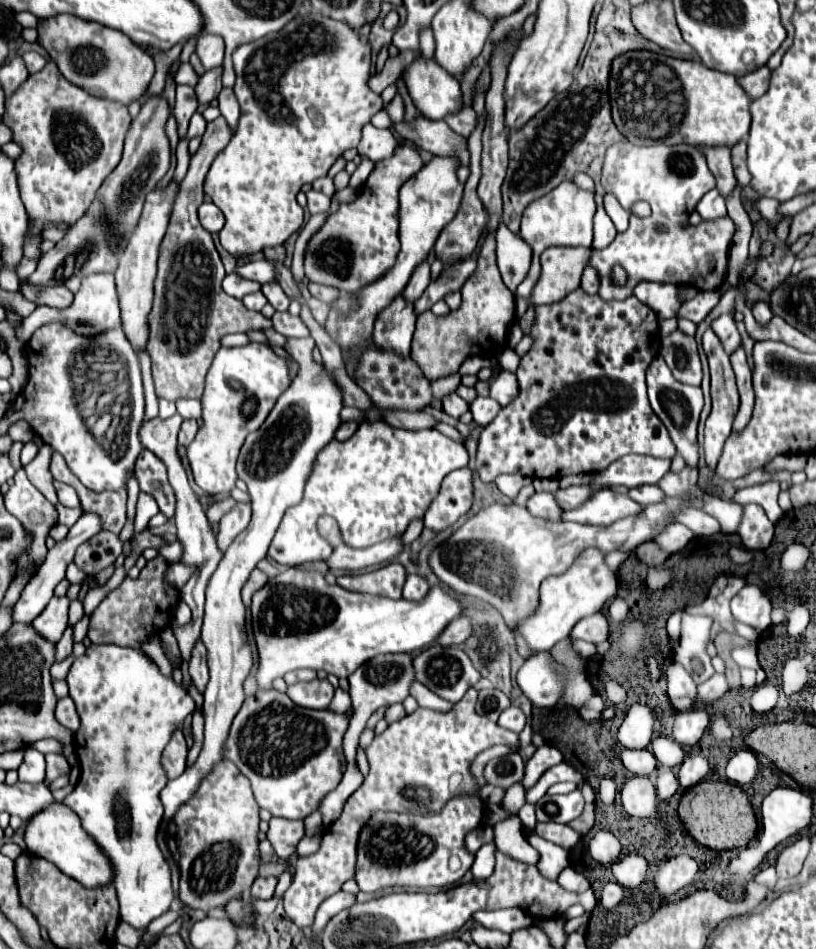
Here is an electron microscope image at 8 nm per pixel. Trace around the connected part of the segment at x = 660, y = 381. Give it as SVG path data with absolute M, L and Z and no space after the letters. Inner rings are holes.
M656 357L650 363L648 373L646 373L646 381L648 381L648 397L652 403L652 409L660 417L660 421L666 425L666 429L668 429L674 445L676 445L676 453L686 461L686 465L698 467L700 455L698 455L698 439L696 439L698 433L696 433L696 429L698 429L700 411L704 405L702 389L676 381L662 357Z

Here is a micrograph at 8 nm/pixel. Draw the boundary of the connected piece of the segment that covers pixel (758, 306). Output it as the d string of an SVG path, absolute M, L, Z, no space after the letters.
M754 301L752 313L754 313L754 317L756 317L760 323L762 323L762 321L768 323L768 319L772 319L772 311L770 311L768 303L764 303L764 301Z

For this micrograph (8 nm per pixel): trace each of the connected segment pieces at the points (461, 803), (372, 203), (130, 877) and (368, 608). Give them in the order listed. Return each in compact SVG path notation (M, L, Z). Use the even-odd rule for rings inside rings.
M480 795L476 797L454 797L446 803L438 815L400 815L400 813L374 813L368 825L362 829L358 843L356 881L360 891L380 891L392 885L400 887L444 887L450 885L472 867L474 855L464 845L464 835L480 825L484 809ZM458 855L462 867L450 871L448 859Z
M400 145L394 157L378 161L362 185L360 197L354 203L342 203L318 233L312 235L310 249L304 255L306 277L332 287L354 287L354 291L374 283L394 263L394 255L398 255L398 189L420 169L422 159L410 145Z
M92 643L86 653L70 667L66 683L82 721L74 735L75 751L82 773L78 785L64 799L64 803L78 813L86 833L98 841L98 847L102 847L110 863L114 863L114 887L120 901L120 919L136 929L144 929L152 919L166 913L174 899L170 869L156 843L158 825L164 813L158 795L166 785L160 755L170 741L172 731L184 723L188 713L194 713L196 703L184 691L184 687L174 683L172 677L164 677L158 665L152 663L144 653L120 645Z
M290 567L284 573L272 577L262 591L252 597L252 625L260 653L260 667L256 671L260 689L270 689L276 677L284 677L296 669L324 669L336 677L352 675L362 663L380 653L414 653L436 641L442 629L460 615L462 605L446 595L440 587L432 589L426 599L410 603L406 599L386 599L366 593L352 593L338 585L328 585L318 571L306 571L302 567Z

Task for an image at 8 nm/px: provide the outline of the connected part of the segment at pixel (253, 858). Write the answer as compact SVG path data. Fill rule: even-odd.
M222 759L202 779L194 799L178 809L178 815L168 823L166 843L180 867L180 899L186 907L202 911L222 909L254 883L260 867L258 809L250 781L228 759Z

